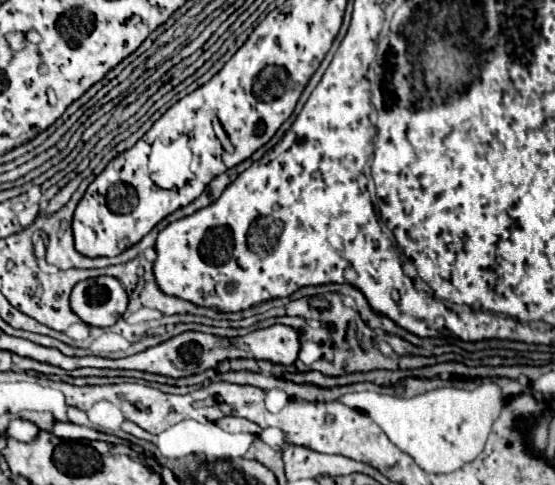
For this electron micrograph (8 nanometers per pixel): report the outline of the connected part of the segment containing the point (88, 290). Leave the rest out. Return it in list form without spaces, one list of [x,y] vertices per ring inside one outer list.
[[[111,276],[89,278],[75,284],[71,292],[71,310],[89,326],[109,328],[127,308],[127,294],[119,280]]]

